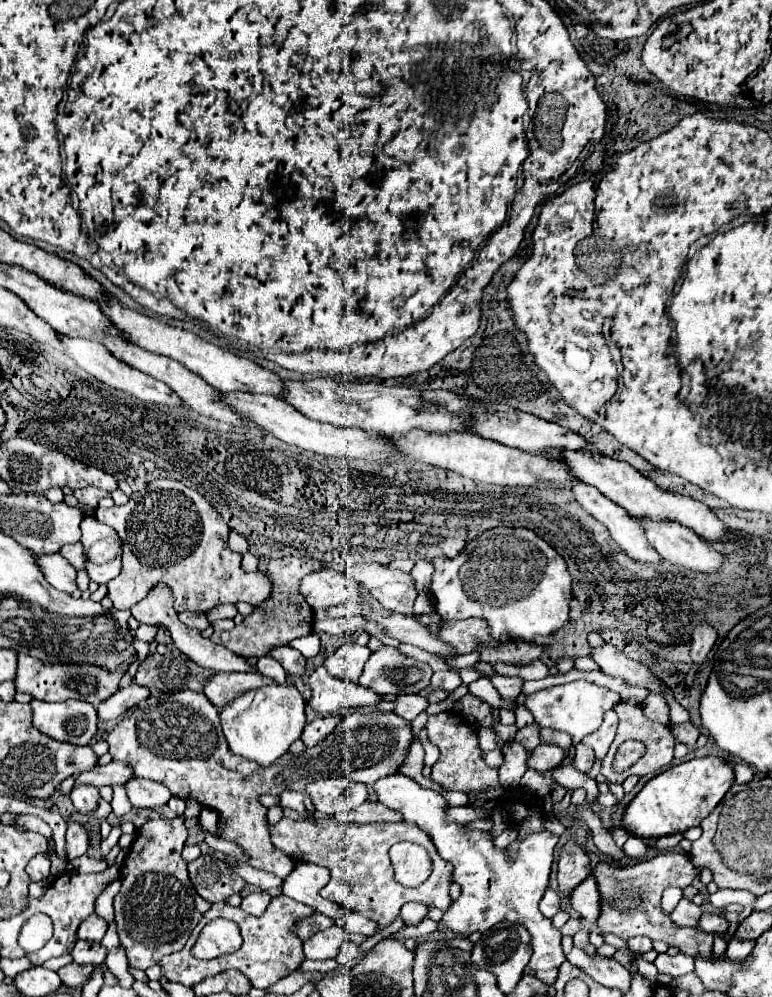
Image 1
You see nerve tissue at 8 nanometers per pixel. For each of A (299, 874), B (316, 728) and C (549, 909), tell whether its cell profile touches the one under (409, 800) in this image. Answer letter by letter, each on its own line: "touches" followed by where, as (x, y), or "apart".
A: apart
B: apart
C: touches (539, 906)

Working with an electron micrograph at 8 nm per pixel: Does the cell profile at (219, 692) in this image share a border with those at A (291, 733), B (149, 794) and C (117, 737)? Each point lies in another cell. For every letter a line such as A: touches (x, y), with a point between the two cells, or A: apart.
A: touches (245, 692)
B: apart
C: touches (210, 701)

